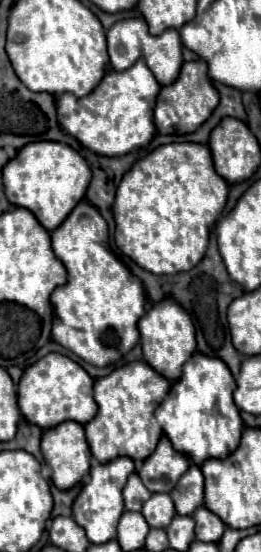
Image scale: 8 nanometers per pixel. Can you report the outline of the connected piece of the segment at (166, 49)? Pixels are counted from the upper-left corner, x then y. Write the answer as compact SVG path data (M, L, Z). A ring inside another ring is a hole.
M123 19L123 21L117 21L107 31L107 51L109 51L109 59L111 59L111 65L113 65L115 71L125 71L137 59L143 59L161 85L169 85L171 81L175 81L175 77L179 75L181 63L183 63L179 33L175 29L167 29L165 33L153 37L147 31L145 19Z

